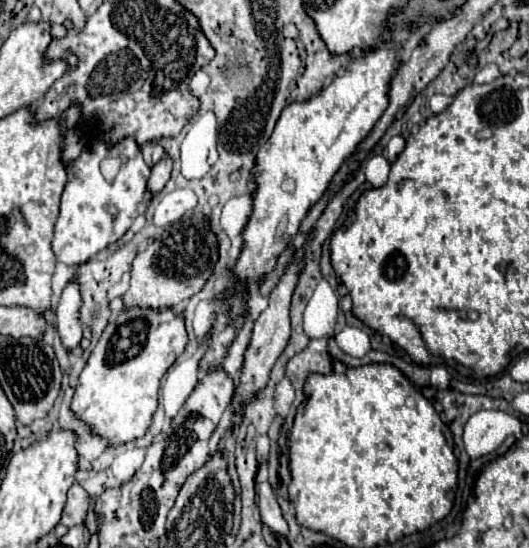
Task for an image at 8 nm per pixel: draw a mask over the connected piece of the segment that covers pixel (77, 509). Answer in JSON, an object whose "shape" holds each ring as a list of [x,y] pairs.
{"shape":[[[73,484],[67,492],[67,504],[65,504],[61,522],[69,528],[83,524],[87,510],[89,510],[89,494],[79,484]]]}

